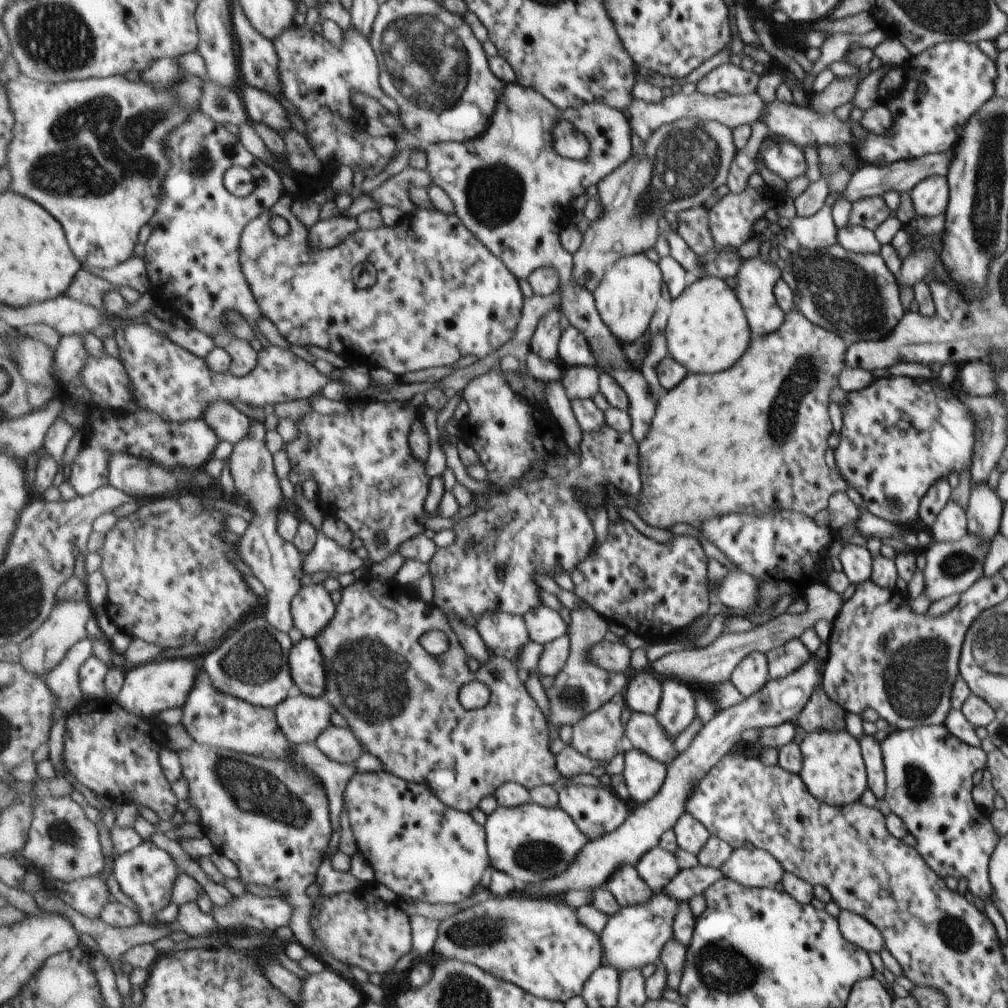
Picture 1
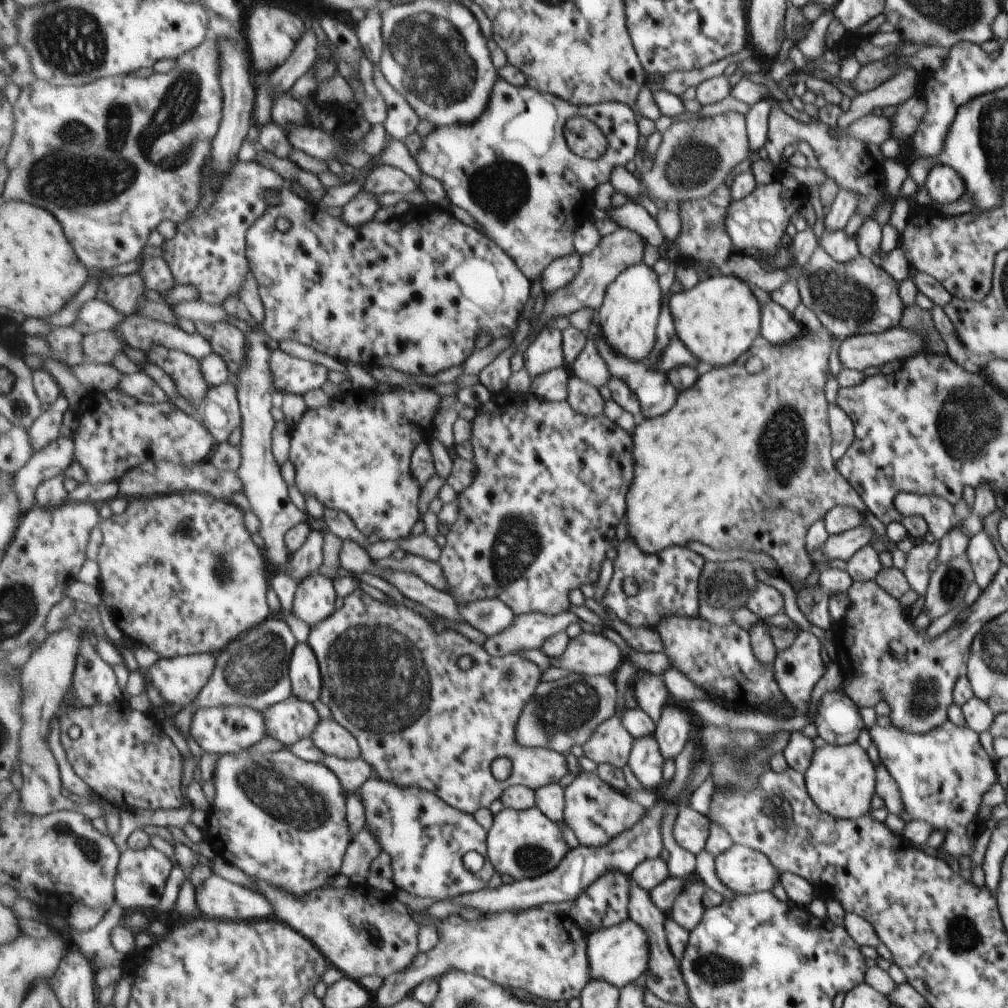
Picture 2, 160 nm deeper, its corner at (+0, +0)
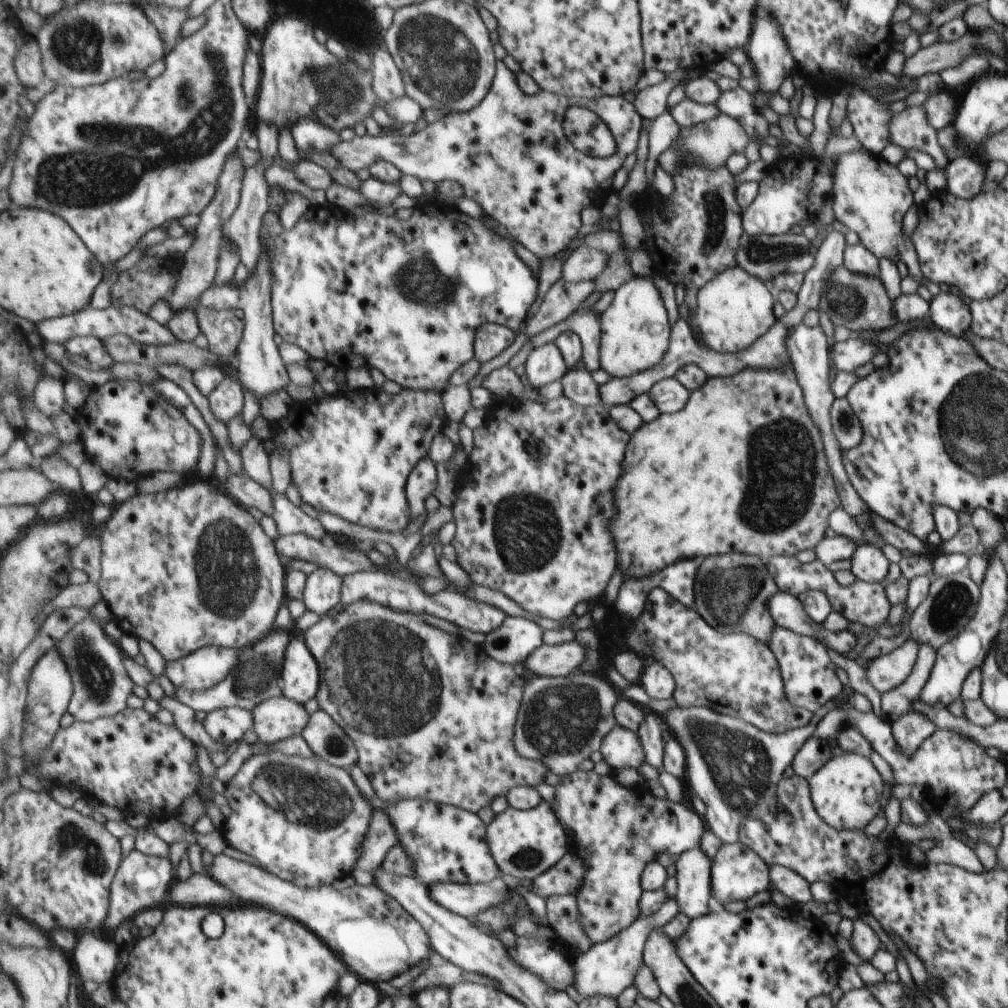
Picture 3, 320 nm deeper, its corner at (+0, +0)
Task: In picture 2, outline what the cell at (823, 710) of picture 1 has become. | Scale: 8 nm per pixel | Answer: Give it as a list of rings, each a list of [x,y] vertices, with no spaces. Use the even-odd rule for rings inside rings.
[[[835,691],[826,692],[818,702],[818,712],[813,716],[813,724],[818,736],[828,745],[855,743],[863,721],[858,706],[845,695]]]

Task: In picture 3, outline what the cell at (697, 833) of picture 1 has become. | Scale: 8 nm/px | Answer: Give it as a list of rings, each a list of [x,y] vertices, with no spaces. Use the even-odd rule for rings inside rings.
[[[577,769],[574,774],[565,775],[561,778],[561,782],[555,786],[556,797],[554,798],[554,806],[557,816],[560,817],[562,824],[572,833],[571,840],[575,840],[577,844],[577,854],[579,856],[585,856],[584,861],[587,865],[587,875],[584,878],[581,890],[577,892],[578,905],[581,913],[581,920],[587,934],[594,940],[595,943],[604,943],[611,940],[614,936],[617,936],[622,930],[629,928],[637,919],[641,917],[640,914],[640,900],[644,894],[644,887],[642,884],[642,876],[646,866],[651,861],[656,861],[656,856],[661,853],[677,857],[683,852],[688,851],[690,848],[699,846],[699,838],[701,833],[705,831],[703,819],[699,817],[688,804],[678,804],[665,799],[658,799],[649,792],[639,792],[635,790],[635,787],[626,788],[623,784],[619,784],[617,779],[611,778],[610,775],[596,774],[594,771],[583,771]]]

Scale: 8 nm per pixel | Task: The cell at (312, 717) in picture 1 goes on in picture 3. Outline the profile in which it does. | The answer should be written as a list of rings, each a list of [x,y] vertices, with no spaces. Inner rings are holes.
[[[283,695],[261,702],[252,713],[254,733],[265,746],[300,735],[312,718],[305,706]]]

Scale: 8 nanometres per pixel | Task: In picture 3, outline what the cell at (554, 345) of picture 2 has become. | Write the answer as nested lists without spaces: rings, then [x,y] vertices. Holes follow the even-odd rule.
[[[555,342],[532,349],[524,365],[529,383],[536,389],[561,381],[568,373],[567,363]]]

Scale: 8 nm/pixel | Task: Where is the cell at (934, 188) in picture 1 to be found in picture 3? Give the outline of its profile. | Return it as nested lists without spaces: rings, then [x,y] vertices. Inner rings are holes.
[[[971,156],[957,157],[944,167],[946,188],[960,199],[972,199],[981,192],[987,161]]]

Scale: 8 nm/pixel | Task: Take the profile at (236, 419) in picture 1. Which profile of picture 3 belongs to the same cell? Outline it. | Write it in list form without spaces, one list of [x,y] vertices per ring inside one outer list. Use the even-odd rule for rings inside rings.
[[[226,376],[225,380],[210,394],[209,400],[215,414],[228,424],[243,412],[245,392],[237,377]]]

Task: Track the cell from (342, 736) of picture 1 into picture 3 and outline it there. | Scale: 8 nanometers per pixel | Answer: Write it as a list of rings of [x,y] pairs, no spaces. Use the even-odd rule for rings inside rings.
[[[323,709],[312,714],[310,723],[300,734],[319,758],[348,769],[359,760],[353,739]]]

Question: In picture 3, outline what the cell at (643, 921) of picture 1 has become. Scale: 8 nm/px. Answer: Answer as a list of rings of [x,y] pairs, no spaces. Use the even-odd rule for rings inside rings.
[[[669,897],[657,912],[649,916],[641,916],[629,928],[622,930],[617,936],[604,943],[597,943],[585,954],[580,954],[575,960],[576,979],[574,988],[583,995],[584,998],[594,996],[604,996],[618,999],[626,988],[633,986],[635,974],[644,966],[644,950],[648,942],[649,935],[655,929],[672,919],[679,912],[679,906],[673,897]]]

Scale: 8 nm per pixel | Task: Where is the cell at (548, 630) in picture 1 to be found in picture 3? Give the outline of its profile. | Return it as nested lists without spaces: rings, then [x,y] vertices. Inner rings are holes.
[[[508,616],[496,631],[486,635],[483,648],[503,664],[524,663],[544,643],[544,629],[525,617]]]

